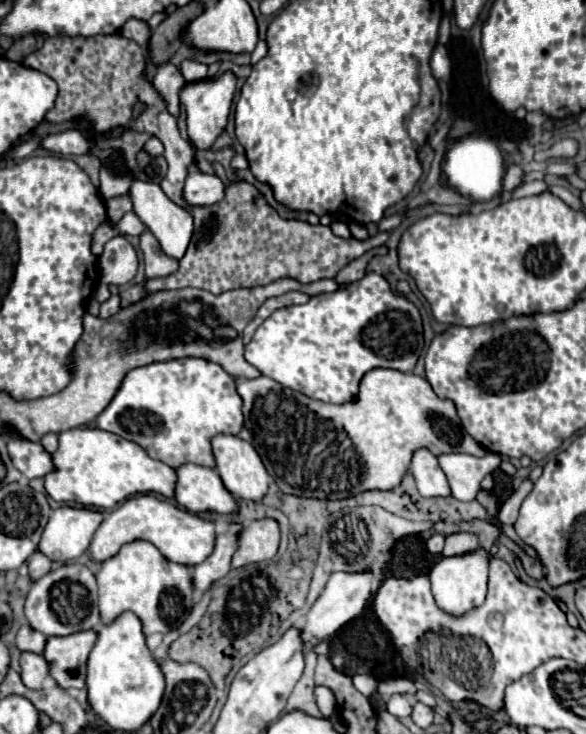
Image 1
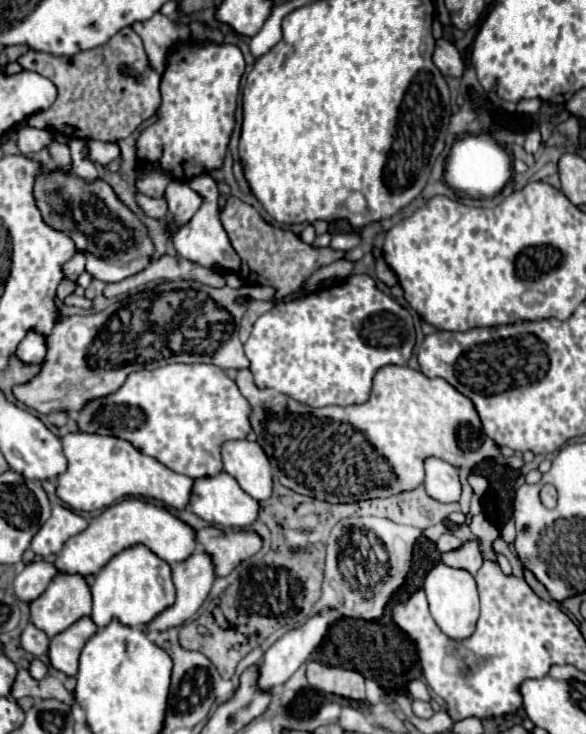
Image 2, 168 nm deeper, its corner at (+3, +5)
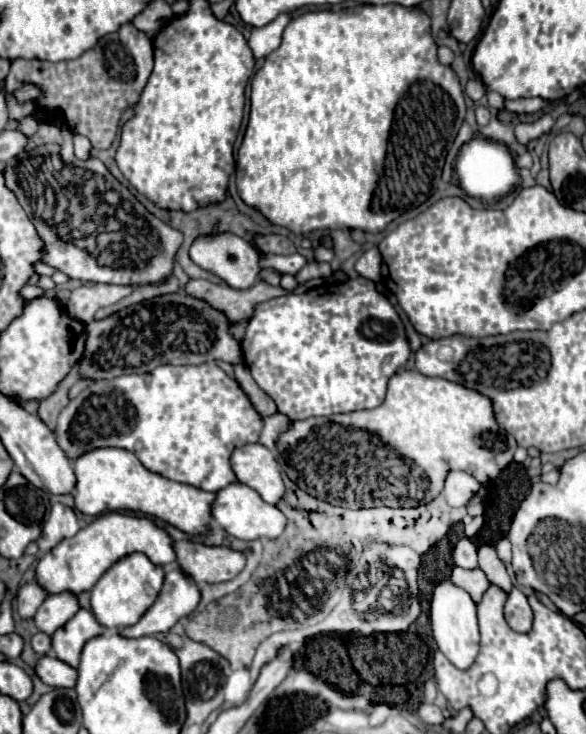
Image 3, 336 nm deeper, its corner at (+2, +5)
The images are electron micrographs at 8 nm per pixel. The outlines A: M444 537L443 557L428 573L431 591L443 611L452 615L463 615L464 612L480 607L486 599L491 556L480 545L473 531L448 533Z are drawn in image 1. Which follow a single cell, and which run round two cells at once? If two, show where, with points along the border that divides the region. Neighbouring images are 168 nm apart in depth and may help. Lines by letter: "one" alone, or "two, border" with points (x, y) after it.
A: two, border (480, 545), (473, 550), (460, 554), (443, 556)

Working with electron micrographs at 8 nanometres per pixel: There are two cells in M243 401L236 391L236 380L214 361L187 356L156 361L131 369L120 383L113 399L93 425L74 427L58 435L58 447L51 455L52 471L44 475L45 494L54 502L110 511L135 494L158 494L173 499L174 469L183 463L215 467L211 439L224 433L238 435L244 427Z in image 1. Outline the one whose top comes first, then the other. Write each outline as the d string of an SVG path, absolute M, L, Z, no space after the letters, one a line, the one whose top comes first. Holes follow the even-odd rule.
M187 356L180 359L156 361L131 369L120 383L113 399L97 416L94 426L123 439L138 443L149 457L161 461L175 469L183 463L196 463L203 467L215 467L211 439L224 433L238 435L244 427L243 401L236 391L236 380L214 361L205 357Z
M94 425L74 427L62 431L58 437L57 451L51 455L52 471L44 475L45 494L54 502L95 508L95 510L107 512L135 494L154 493L164 498L174 498L176 483L174 469L166 463L149 457L138 443L123 439L115 433L98 429Z

